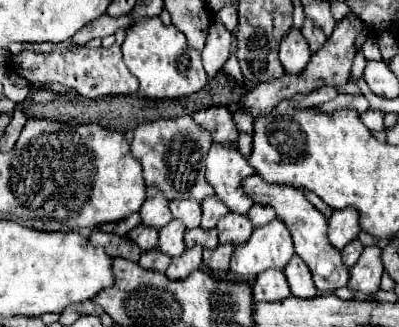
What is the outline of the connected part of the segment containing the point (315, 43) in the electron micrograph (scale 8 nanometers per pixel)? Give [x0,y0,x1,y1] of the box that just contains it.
[302,19,328,53]

